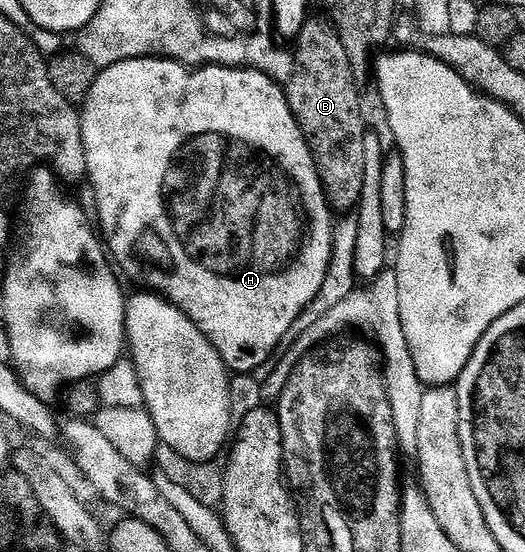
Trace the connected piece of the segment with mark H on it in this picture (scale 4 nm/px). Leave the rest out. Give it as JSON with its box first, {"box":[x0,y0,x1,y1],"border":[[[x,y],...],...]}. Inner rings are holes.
{"box":[79,56,334,374],"border":[[[144,56],[141,60],[123,60],[103,69],[84,97],[79,113],[82,146],[88,167],[86,180],[87,183],[92,183],[96,216],[100,219],[99,231],[106,241],[107,251],[115,267],[121,273],[124,271],[134,283],[141,284],[144,287],[141,289],[164,297],[172,307],[184,311],[198,326],[198,330],[202,330],[214,350],[218,350],[229,373],[248,374],[244,372],[252,372],[255,368],[262,367],[268,359],[269,363],[280,347],[280,339],[286,334],[286,330],[290,329],[290,324],[319,294],[330,260],[331,234],[334,227],[334,216],[320,184],[316,163],[290,110],[285,89],[272,77],[254,72],[250,68],[196,66],[189,70],[176,60]],[[176,136],[184,136],[184,140],[188,140],[188,136],[204,140],[200,156],[196,156],[192,148],[180,148],[180,144],[172,144]],[[212,140],[220,140],[220,148],[212,148]]]}

